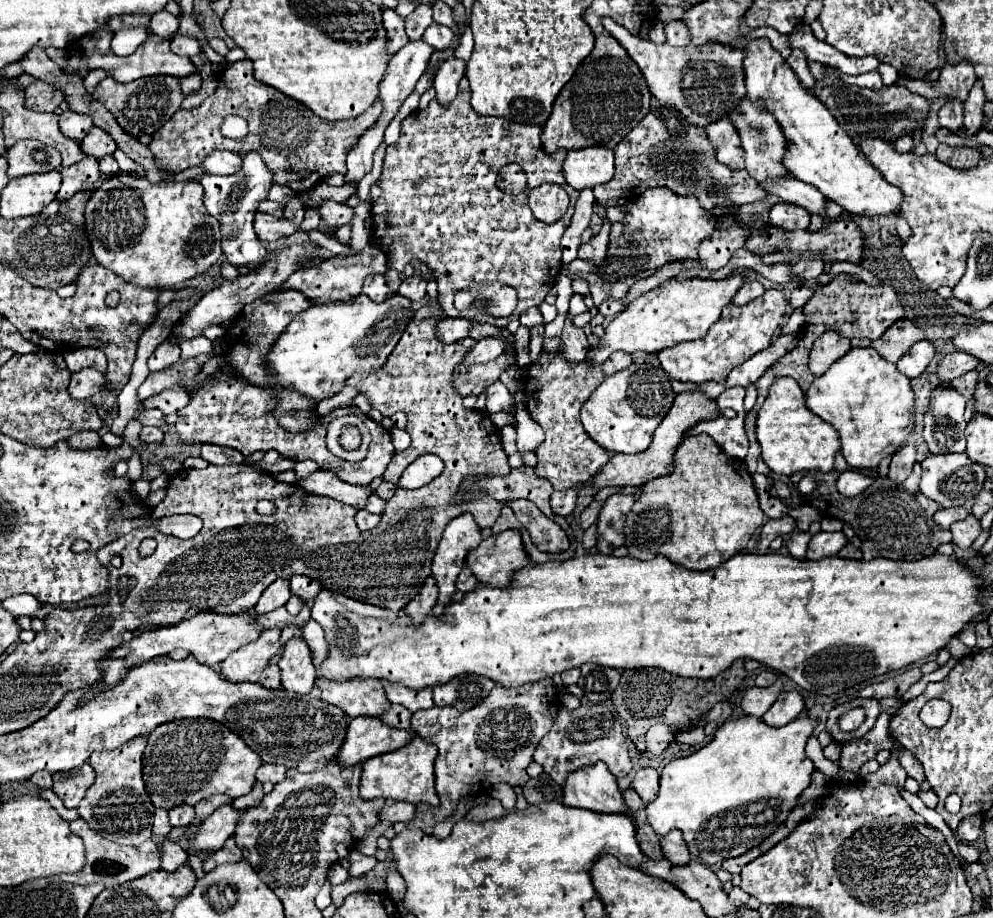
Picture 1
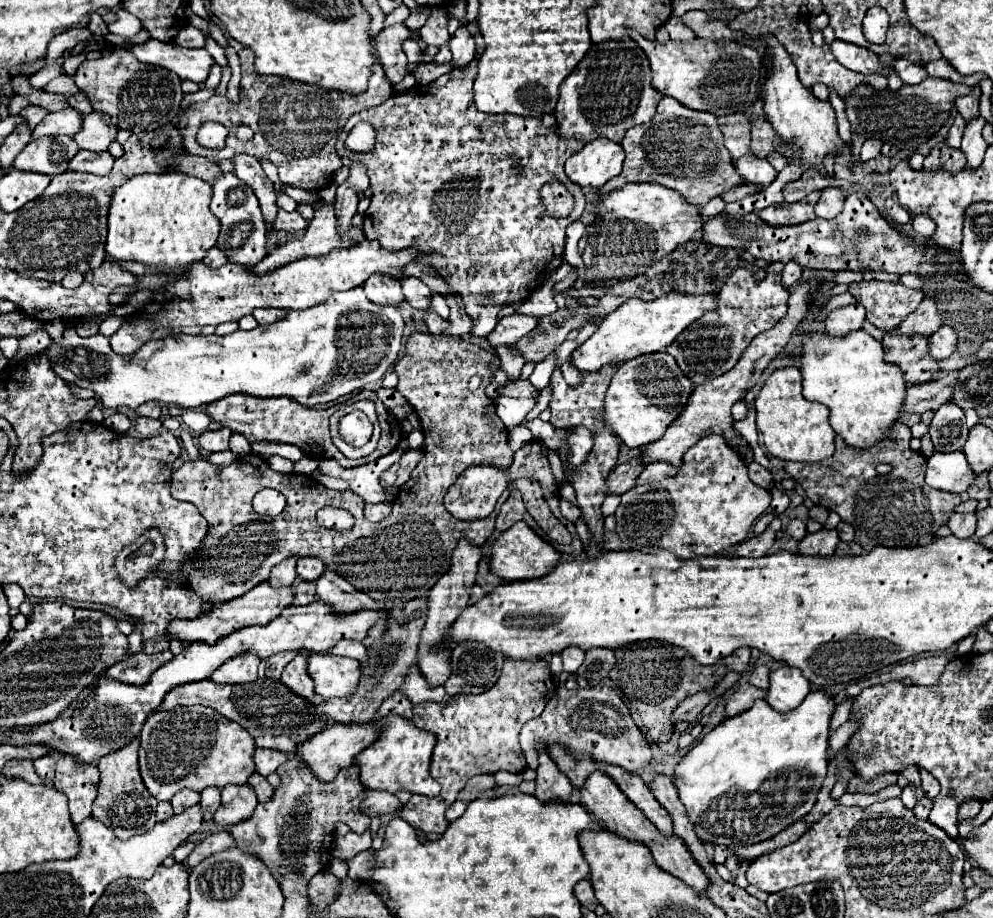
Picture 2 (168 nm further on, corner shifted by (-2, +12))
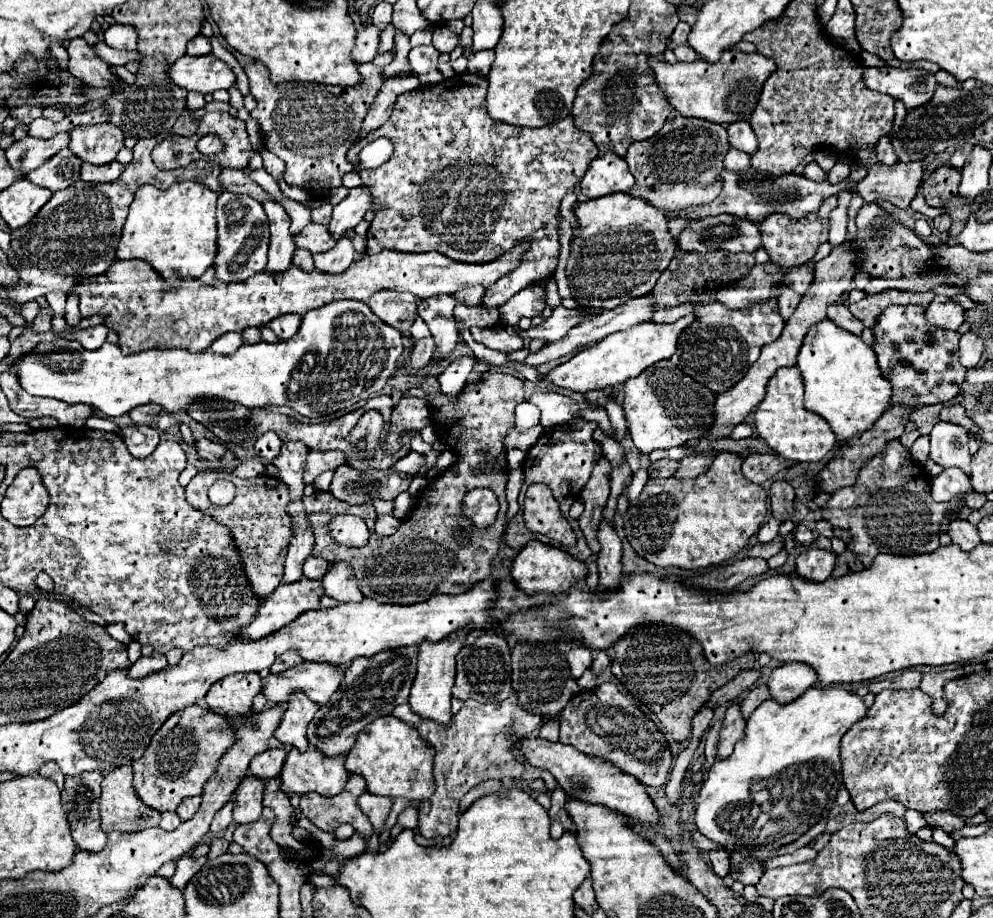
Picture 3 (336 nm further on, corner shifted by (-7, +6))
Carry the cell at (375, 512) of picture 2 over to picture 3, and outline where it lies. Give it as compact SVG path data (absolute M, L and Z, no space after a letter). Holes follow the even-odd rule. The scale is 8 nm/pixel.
M380 515L378 521L376 521L374 531L376 531L378 535L394 535L398 527L400 527L400 519L396 519L396 517L392 517L392 515Z

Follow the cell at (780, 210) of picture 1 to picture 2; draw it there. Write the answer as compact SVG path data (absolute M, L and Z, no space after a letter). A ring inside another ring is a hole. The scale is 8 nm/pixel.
M814 191L807 195L803 201L797 203L781 203L781 205L769 205L761 209L757 215L769 223L769 225L795 225L803 223L807 219L813 219L813 205L819 201L822 191Z

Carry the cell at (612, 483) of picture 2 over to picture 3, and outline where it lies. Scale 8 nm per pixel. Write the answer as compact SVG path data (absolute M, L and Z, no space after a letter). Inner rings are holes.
M662 459L662 461L656 461L652 463L652 469L650 469L650 479L658 479L658 477L672 477L678 469L678 463L680 461L670 461L670 459Z

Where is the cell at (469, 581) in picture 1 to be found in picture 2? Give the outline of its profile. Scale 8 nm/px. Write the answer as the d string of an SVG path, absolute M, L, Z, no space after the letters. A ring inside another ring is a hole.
M481 559L479 563L479 569L477 569L477 585L481 585L485 589L485 593L493 591L497 585L501 585L503 579L495 577L491 571L489 571L489 565L487 565L487 559Z

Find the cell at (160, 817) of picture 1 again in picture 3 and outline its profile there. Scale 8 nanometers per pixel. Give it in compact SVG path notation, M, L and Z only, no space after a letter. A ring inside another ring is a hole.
M166 811L162 813L162 821L160 821L160 829L164 831L174 831L180 825L180 817L174 811Z

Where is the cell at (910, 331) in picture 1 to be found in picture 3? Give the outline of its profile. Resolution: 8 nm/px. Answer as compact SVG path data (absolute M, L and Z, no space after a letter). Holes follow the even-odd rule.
M936 295L934 301L928 305L926 317L932 325L936 325L940 329L958 331L958 327L964 321L964 309L956 301L946 299L944 295Z

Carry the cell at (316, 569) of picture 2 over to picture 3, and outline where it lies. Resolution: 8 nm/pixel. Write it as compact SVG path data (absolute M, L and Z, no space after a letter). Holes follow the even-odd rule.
M310 555L306 561L304 561L304 575L308 579L322 579L322 575L328 571L328 561L322 559L322 557L316 557L316 555Z

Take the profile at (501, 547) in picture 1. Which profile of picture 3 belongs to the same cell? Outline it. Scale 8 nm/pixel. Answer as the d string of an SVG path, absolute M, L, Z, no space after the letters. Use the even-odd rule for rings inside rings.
M530 541L518 553L518 557L514 559L514 565L512 565L512 577L514 577L516 585L522 591L526 591L528 595L534 595L534 593L554 593L554 595L568 593L580 579L586 579L586 575L588 575L586 563L574 559L570 553L566 553L562 549L544 545L540 541Z

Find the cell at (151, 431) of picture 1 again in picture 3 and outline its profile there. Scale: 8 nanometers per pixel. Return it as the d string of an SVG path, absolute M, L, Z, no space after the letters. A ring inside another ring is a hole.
M130 425L120 431L120 437L122 437L122 433L124 433L124 443L126 443L128 451L138 459L152 455L160 443L158 429L152 429L146 425Z

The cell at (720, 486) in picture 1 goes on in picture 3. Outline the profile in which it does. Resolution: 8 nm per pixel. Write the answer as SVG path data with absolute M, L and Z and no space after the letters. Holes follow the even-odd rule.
M718 453L718 457L712 463L712 467L706 473L702 473L700 477L696 477L696 479L652 479L652 481L648 481L644 485L640 497L636 497L634 501L630 501L630 507L624 513L624 531L626 531L626 537L628 537L630 545L634 547L634 551L640 557L644 557L646 561L654 563L656 567L664 567L664 569L666 567L678 567L678 569L686 569L686 571L696 571L696 569L704 569L704 567L710 567L710 565L720 565L720 563L732 559L742 549L746 549L748 543L750 543L750 537L754 533L758 533L760 525L768 519L768 509L766 509L766 491L764 491L764 487L748 481L742 475L742 471L740 471L740 463L742 463L742 459L736 453Z

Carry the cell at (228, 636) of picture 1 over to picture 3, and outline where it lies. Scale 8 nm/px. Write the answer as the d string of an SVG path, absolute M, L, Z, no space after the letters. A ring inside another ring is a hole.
M302 577L300 581L290 585L278 585L278 589L270 597L266 597L256 619L242 629L240 639L244 637L260 639L266 637L268 633L274 633L276 629L282 629L298 615L318 609L322 595L324 595L322 583L312 581L308 577Z

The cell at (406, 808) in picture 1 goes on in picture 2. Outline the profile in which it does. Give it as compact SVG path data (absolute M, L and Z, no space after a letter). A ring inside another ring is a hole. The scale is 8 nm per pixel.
M367 791L363 799L363 811L367 815L383 815L383 813L397 813L401 811L401 803L393 793L387 791Z

